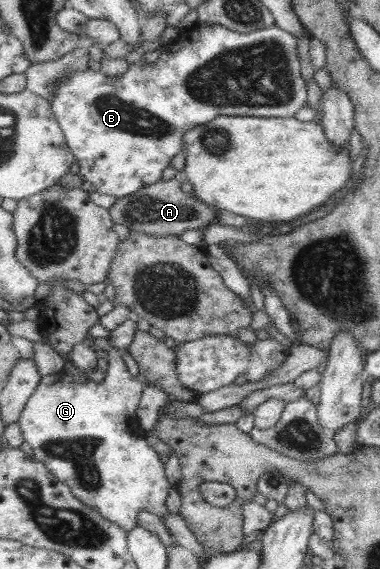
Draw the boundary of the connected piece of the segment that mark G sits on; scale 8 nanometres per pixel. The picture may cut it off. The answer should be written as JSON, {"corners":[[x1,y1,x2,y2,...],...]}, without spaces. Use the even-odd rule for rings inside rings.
{"corners":[[99,337,92,343,114,359,107,361,109,368,101,383,95,384,89,376,77,376,77,372,57,372,56,375,45,376,28,400,19,423,35,458,45,463,59,480,68,484,79,500,96,508,106,519,129,532,139,526,141,510,149,510,161,518,169,514,165,502,172,487,165,476,165,463,161,462,159,453,149,446,147,432,141,428,136,416,145,382,129,374,129,368,121,357,123,352,112,347,108,340]]}

